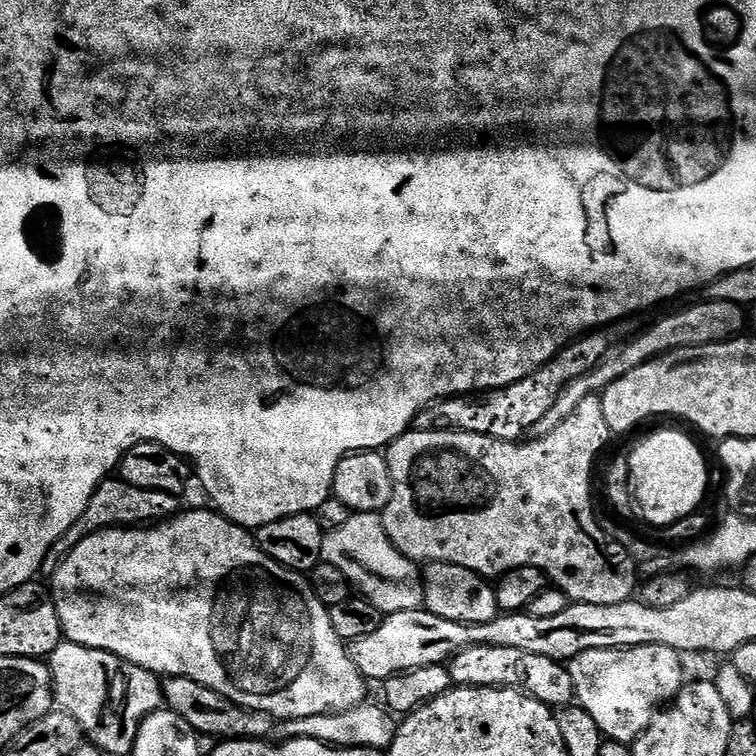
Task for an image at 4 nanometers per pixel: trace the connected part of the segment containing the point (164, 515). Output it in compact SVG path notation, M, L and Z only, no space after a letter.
M119 478L103 480L94 498L90 498L90 506L86 506L82 518L78 518L78 522L74 522L74 526L70 526L70 530L66 530L66 534L62 534L62 538L58 538L58 542L54 542L54 546L46 554L42 569L43 575L51 578L58 570L61 560L69 556L74 546L78 546L78 542L82 542L90 534L100 532L104 528L130 528L167 522L181 511L180 502L182 502L180 496L158 490L142 490L138 486L130 486Z

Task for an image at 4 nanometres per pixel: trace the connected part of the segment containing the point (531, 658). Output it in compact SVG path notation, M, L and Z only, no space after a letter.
M475 644L452 657L446 667L453 685L461 688L517 688L553 710L571 705L576 700L574 678L570 678L567 667L542 654L526 654L526 650L506 646Z

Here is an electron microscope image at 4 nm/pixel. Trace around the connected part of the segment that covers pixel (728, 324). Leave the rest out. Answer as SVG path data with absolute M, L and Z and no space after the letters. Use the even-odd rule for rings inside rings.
M701 299L699 303L692 304L689 308L682 309L681 312L674 312L670 316L656 321L645 332L637 331L631 338L613 343L606 358L602 358L602 362L598 362L598 366L594 366L594 370L590 370L590 374L586 374L572 382L570 386L566 386L566 390L562 392L558 402L554 402L554 406L550 406L550 414L546 414L546 418L542 418L542 422L538 422L535 431L543 434L554 430L554 426L558 426L566 418L570 418L570 414L574 414L574 410L578 410L578 402L582 402L582 398L590 398L594 394L603 393L604 389L610 386L610 382L622 378L622 374L630 374L630 370L638 370L638 366L654 359L655 356L673 352L678 348L697 348L707 344L726 342L745 331L745 305L706 299Z

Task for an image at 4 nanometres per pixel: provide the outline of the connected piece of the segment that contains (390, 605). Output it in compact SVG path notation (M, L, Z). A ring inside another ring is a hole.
M358 512L342 522L342 526L325 531L322 560L330 566L338 566L355 591L378 606L380 612L387 614L424 608L424 581L418 575L417 565L392 545L384 529L383 515Z

